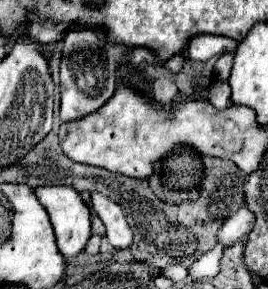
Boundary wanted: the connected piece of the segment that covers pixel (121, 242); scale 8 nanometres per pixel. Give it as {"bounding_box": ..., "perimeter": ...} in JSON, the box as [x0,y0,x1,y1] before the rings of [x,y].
{"bounding_box":[91,192,133,250],"perimeter":[[[101,192],[91,194],[91,204],[93,204],[93,210],[97,212],[97,216],[101,218],[101,222],[105,224],[105,238],[109,240],[109,244],[117,250],[129,248],[131,240],[133,240],[133,232],[131,232],[119,204],[115,204],[111,198],[103,196]]]}

